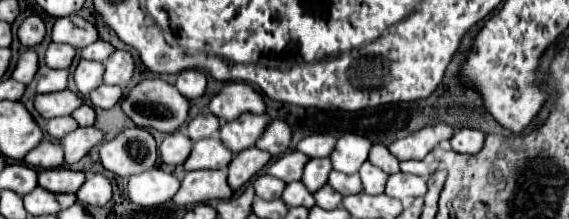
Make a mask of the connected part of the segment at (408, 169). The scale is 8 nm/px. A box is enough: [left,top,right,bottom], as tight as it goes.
[400,161,430,177]

